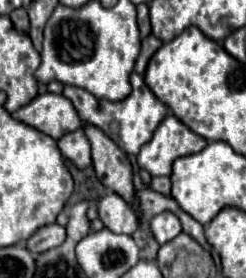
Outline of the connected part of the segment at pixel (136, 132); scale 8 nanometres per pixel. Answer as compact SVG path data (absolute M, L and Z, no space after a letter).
M133 72L131 86L133 86L133 92L125 100L119 100L119 102L99 100L93 94L89 94L87 90L81 90L77 86L65 86L63 96L73 102L83 124L91 124L91 126L97 126L99 130L103 130L125 154L137 154L141 150L141 146L151 140L153 130L159 126L159 122L167 116L167 106L153 96L153 92L145 86L143 76Z

